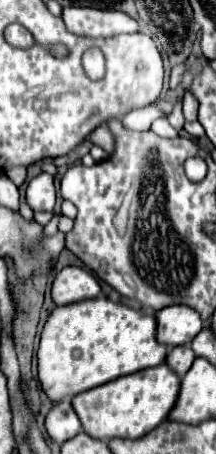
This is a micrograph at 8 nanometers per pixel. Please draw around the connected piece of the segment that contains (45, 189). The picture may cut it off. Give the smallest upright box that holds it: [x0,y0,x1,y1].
[26,173,56,211]

